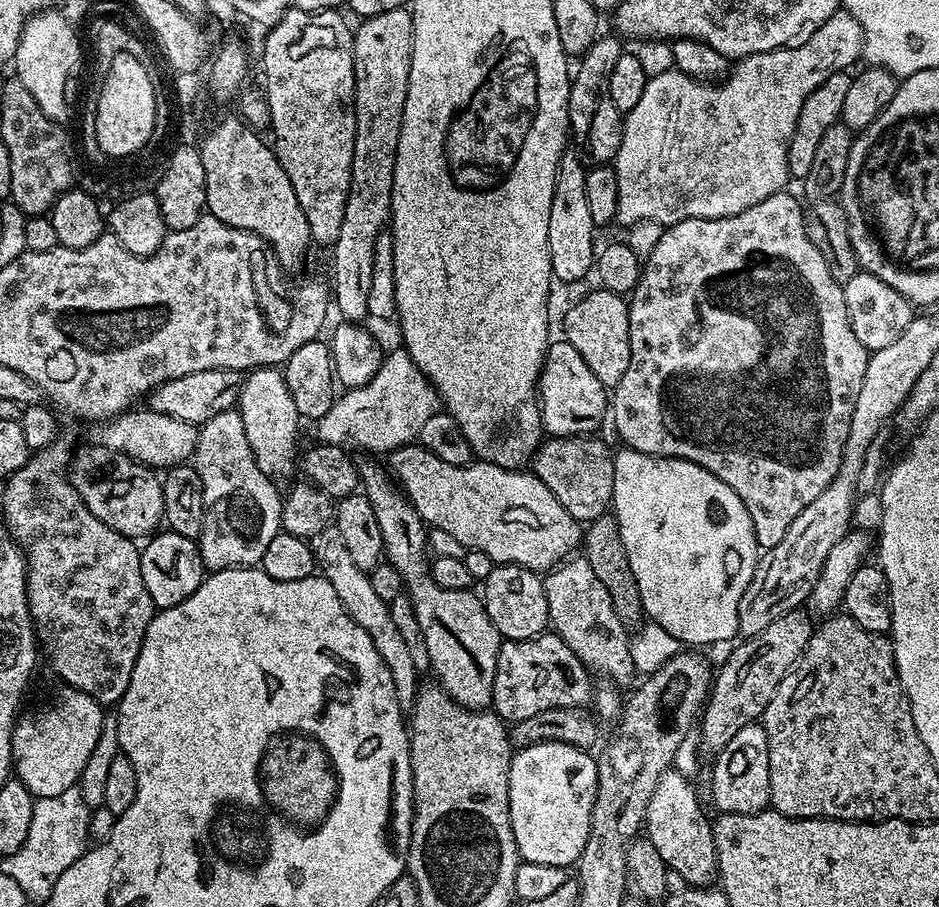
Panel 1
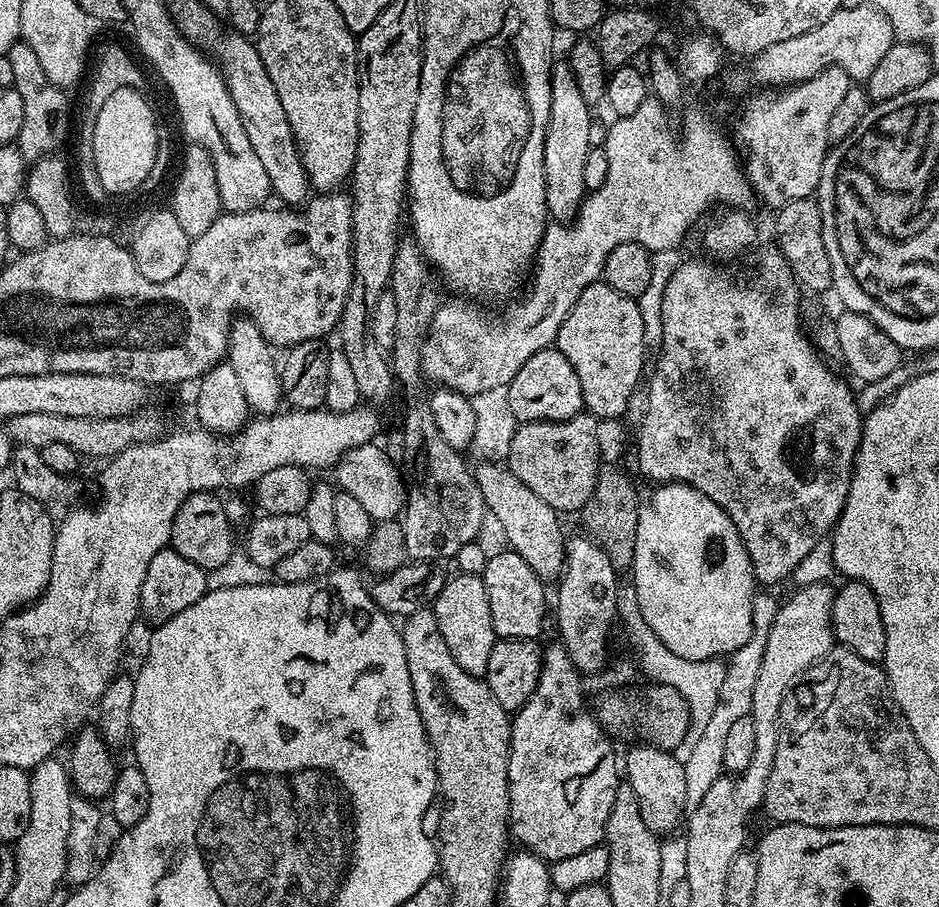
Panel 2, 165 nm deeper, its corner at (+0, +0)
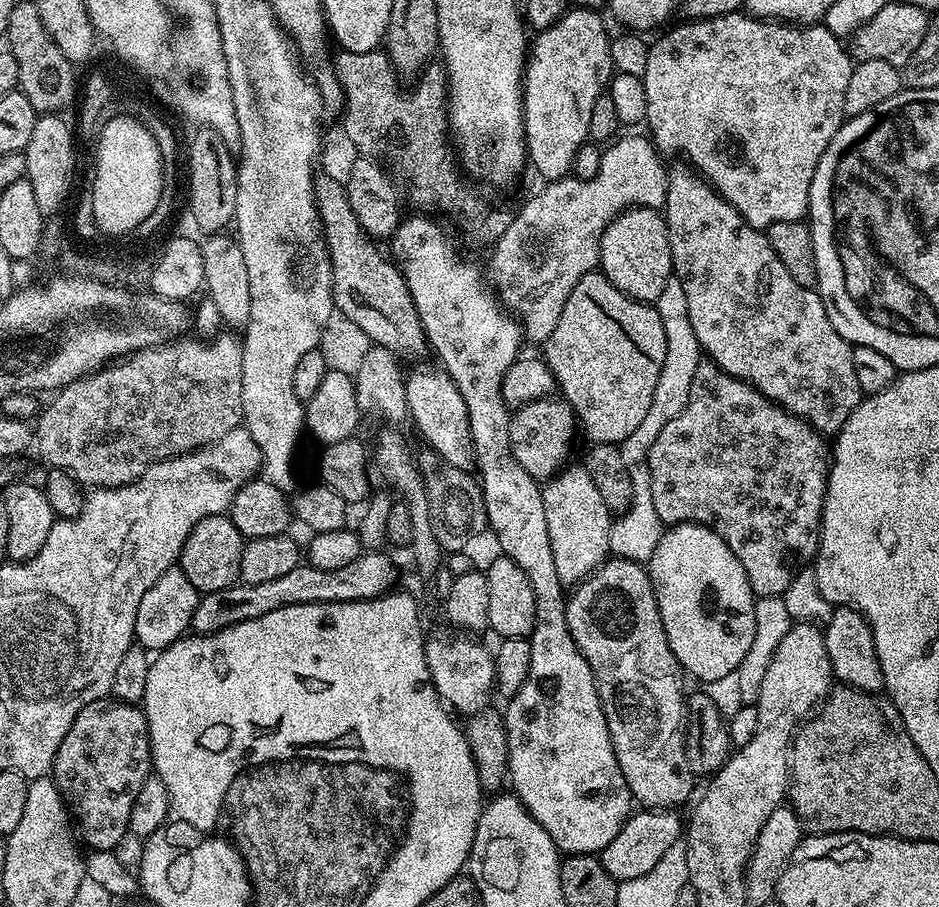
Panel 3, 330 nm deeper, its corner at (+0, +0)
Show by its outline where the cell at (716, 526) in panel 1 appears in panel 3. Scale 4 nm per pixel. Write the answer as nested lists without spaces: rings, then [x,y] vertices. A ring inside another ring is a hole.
[[[673,524],[658,542],[658,548],[648,559],[646,567],[656,591],[670,650],[681,669],[700,682],[723,678],[736,670],[754,640],[757,597],[752,594],[742,562],[734,558],[734,550],[730,550],[723,538],[705,524]]]

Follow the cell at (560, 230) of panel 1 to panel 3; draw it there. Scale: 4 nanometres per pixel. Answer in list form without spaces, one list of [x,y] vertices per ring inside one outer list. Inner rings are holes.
[[[573,7],[565,11],[559,20],[539,33],[531,41],[524,70],[524,147],[529,165],[536,167],[541,181],[565,179],[571,173],[574,154],[589,139],[590,114],[594,114],[594,102],[602,95],[602,80],[613,75],[612,40],[604,29],[599,11],[591,8]]]

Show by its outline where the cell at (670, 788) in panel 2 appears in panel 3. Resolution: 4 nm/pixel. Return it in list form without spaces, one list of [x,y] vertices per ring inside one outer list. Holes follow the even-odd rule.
[[[609,558],[591,576],[586,577],[581,584],[575,585],[571,589],[567,601],[566,622],[568,629],[578,646],[578,650],[582,650],[582,658],[586,658],[586,662],[594,674],[598,698],[602,710],[606,714],[606,726],[610,730],[610,742],[614,746],[614,754],[618,758],[622,778],[626,778],[626,786],[632,792],[633,801],[648,810],[672,810],[680,806],[676,804],[686,803],[685,805],[687,805],[689,803],[688,795],[692,792],[694,777],[688,765],[688,749],[686,747],[686,692],[685,689],[680,689],[682,669],[670,650],[670,642],[666,638],[666,630],[662,626],[662,614],[658,610],[656,591],[652,585],[652,580],[648,577],[647,567],[643,564],[635,564],[632,560]]]

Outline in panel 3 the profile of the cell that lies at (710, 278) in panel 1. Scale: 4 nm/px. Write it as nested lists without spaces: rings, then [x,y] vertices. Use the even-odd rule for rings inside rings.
[[[702,362],[694,374],[694,382],[690,382],[690,394],[683,410],[666,426],[662,426],[662,434],[654,438],[654,446],[648,451],[648,473],[650,474],[650,498],[654,498],[654,510],[658,510],[661,525],[673,524],[705,524],[713,528],[718,535],[734,550],[734,558],[742,562],[742,570],[746,570],[746,578],[752,587],[753,596],[783,596],[790,586],[794,575],[792,563],[796,559],[811,561],[816,555],[816,548],[820,544],[820,520],[824,516],[824,495],[828,485],[828,470],[830,467],[830,452],[824,448],[825,437],[816,429],[811,428],[805,420],[800,420],[790,414],[785,408],[767,400],[758,389],[752,387],[747,380],[739,380],[736,376],[726,374],[718,365]]]

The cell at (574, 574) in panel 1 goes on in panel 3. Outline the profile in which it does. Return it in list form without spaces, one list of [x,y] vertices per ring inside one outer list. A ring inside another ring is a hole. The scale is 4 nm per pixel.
[[[436,366],[420,368],[417,372],[409,371],[404,389],[411,423],[416,423],[421,438],[428,443],[425,445],[437,452],[443,463],[463,472],[472,472],[474,457],[470,438],[470,414],[466,410],[466,402],[462,402],[462,394],[458,394],[458,386],[454,386],[448,373]]]

